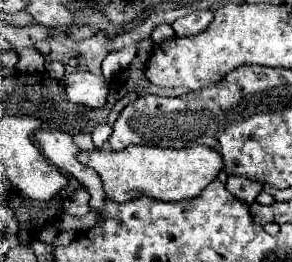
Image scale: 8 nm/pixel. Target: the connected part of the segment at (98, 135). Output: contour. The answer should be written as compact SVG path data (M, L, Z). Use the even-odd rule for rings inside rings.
M100 124L100 126L96 126L94 132L92 132L92 140L94 140L96 148L102 148L104 142L110 138L110 134L112 134L112 126L108 126L108 124Z

